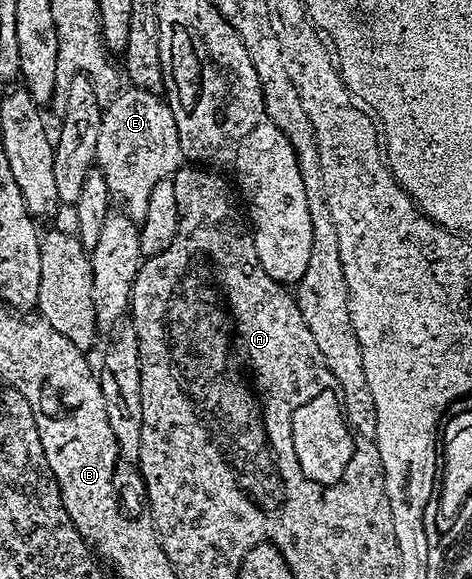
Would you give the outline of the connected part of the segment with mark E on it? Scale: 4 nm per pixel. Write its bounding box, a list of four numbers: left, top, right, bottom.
[95,88,182,224]

